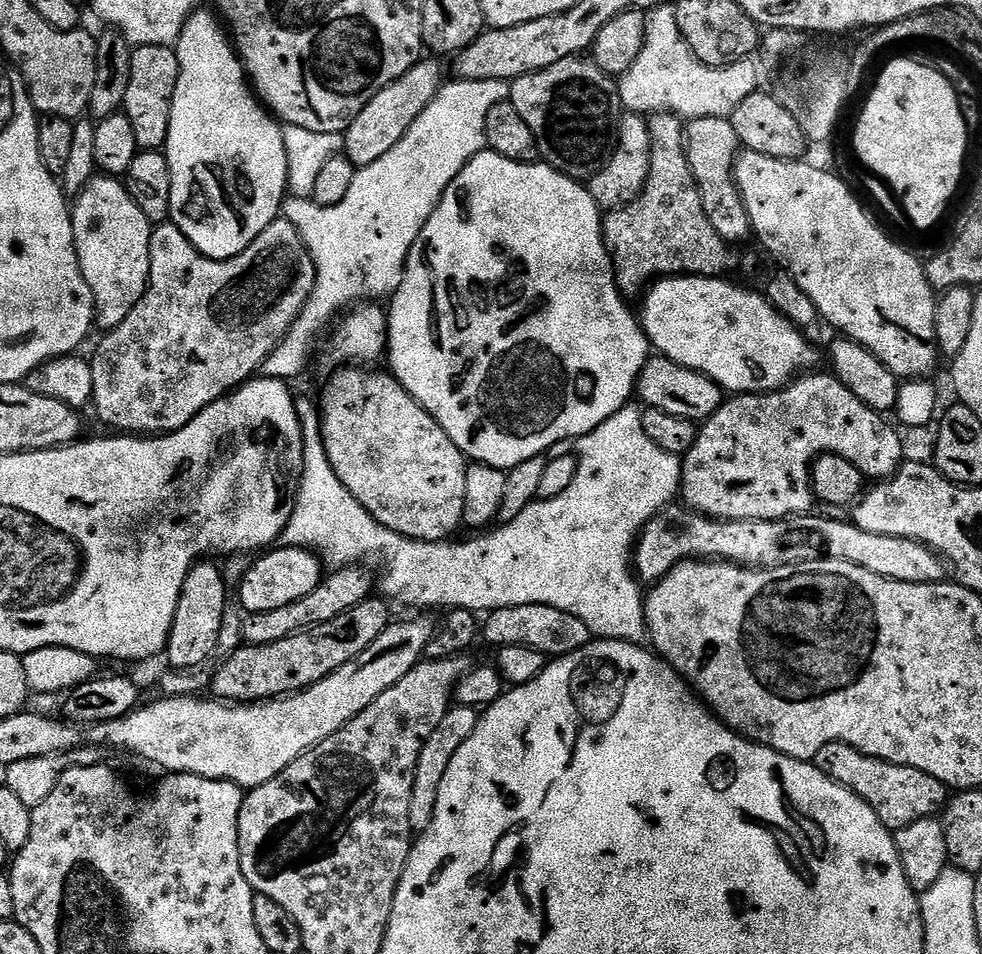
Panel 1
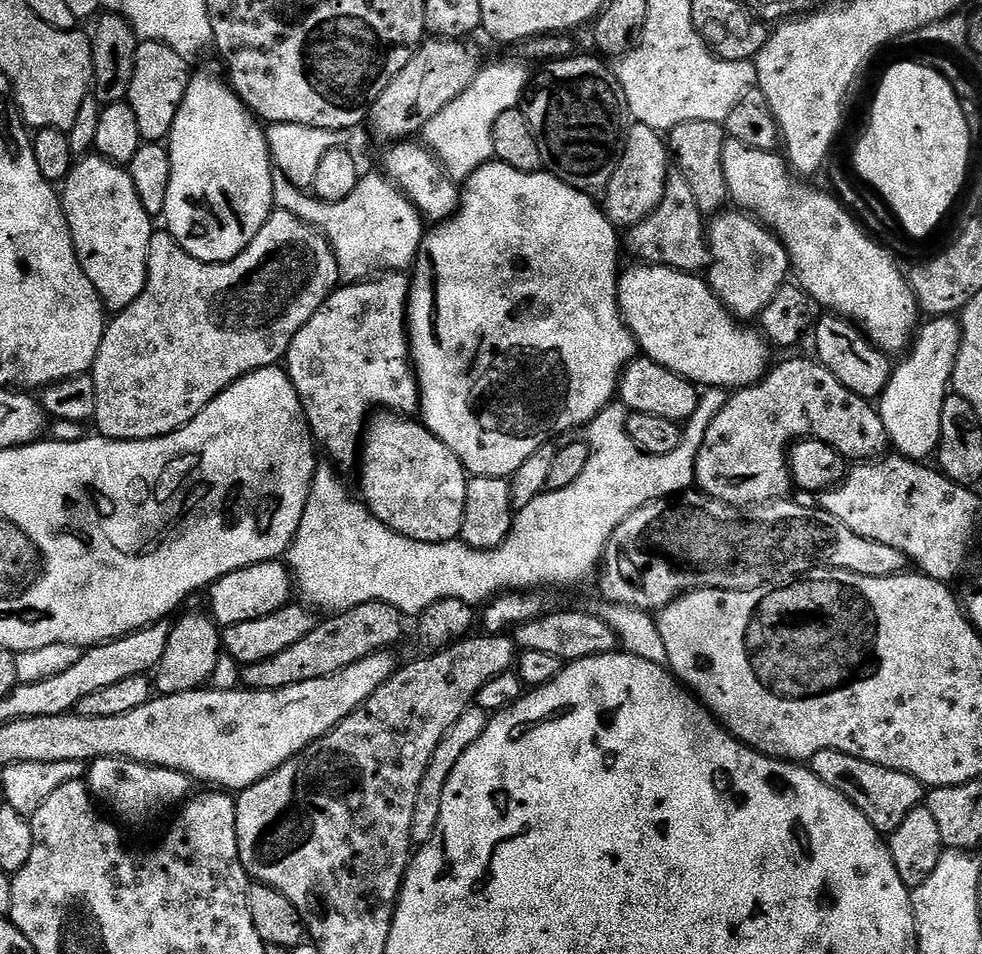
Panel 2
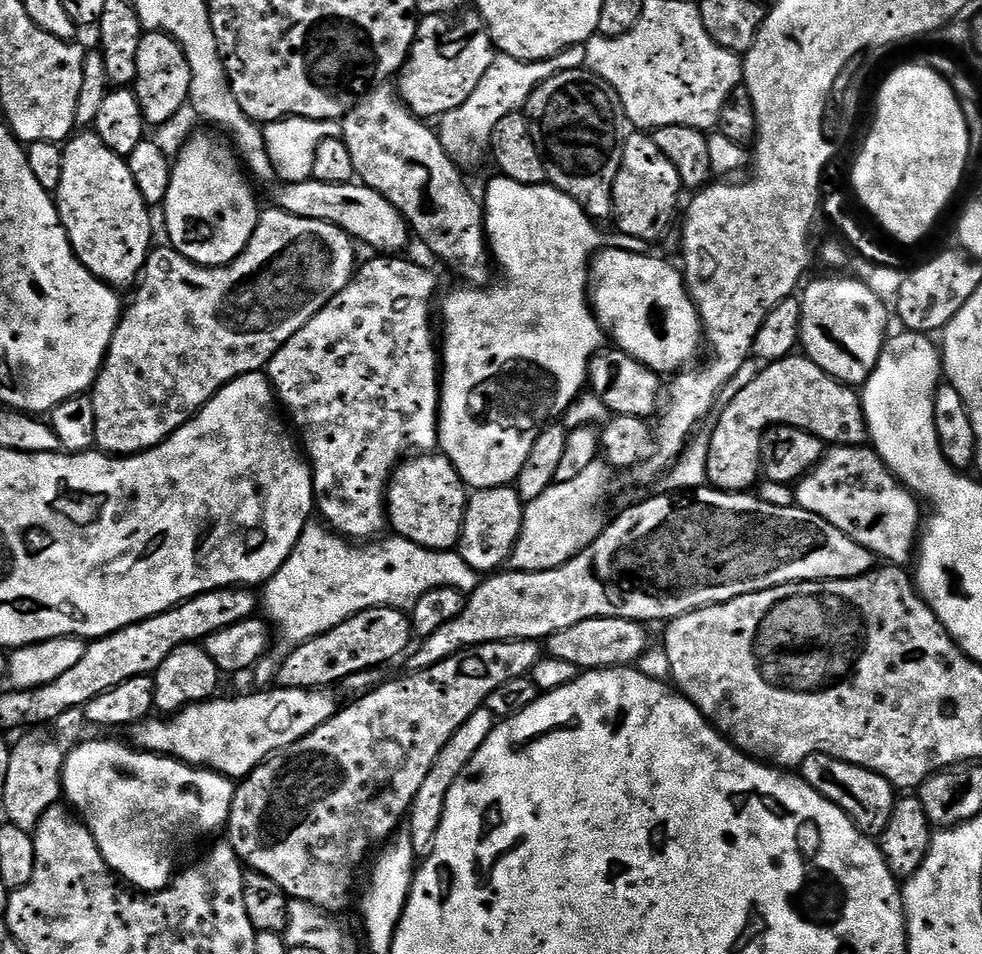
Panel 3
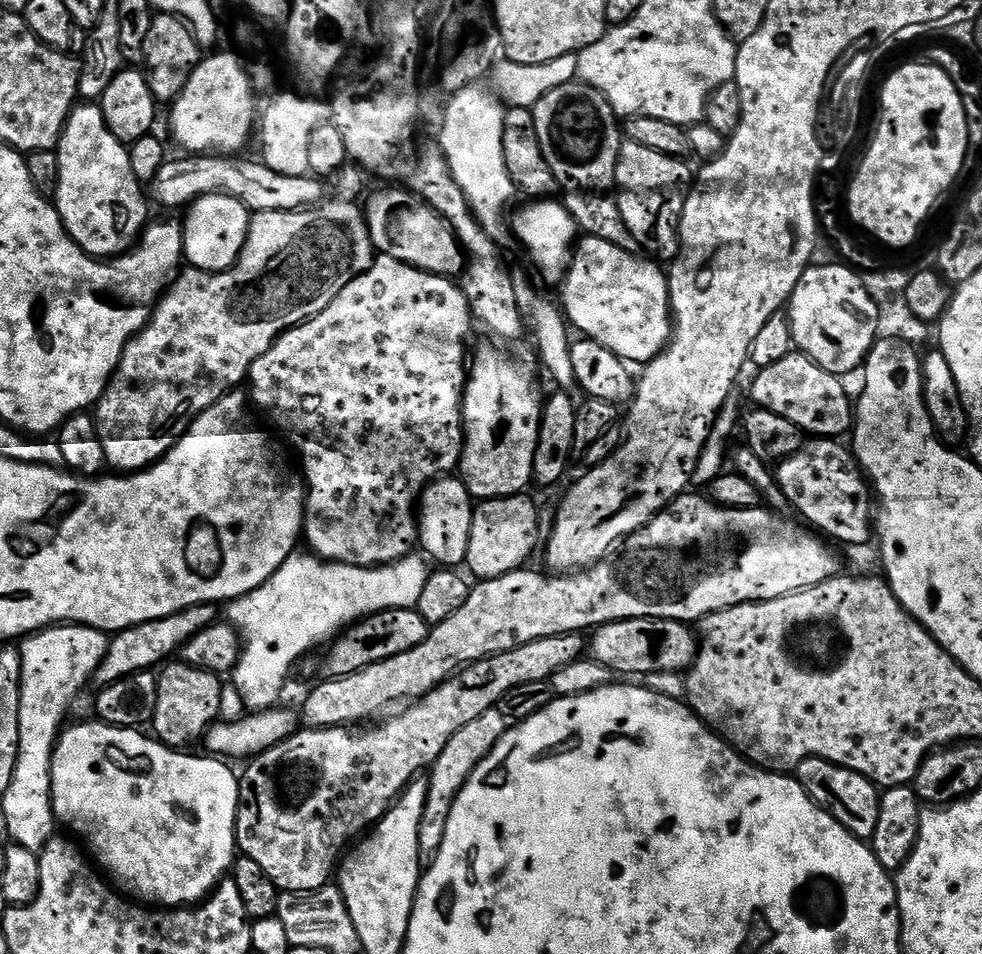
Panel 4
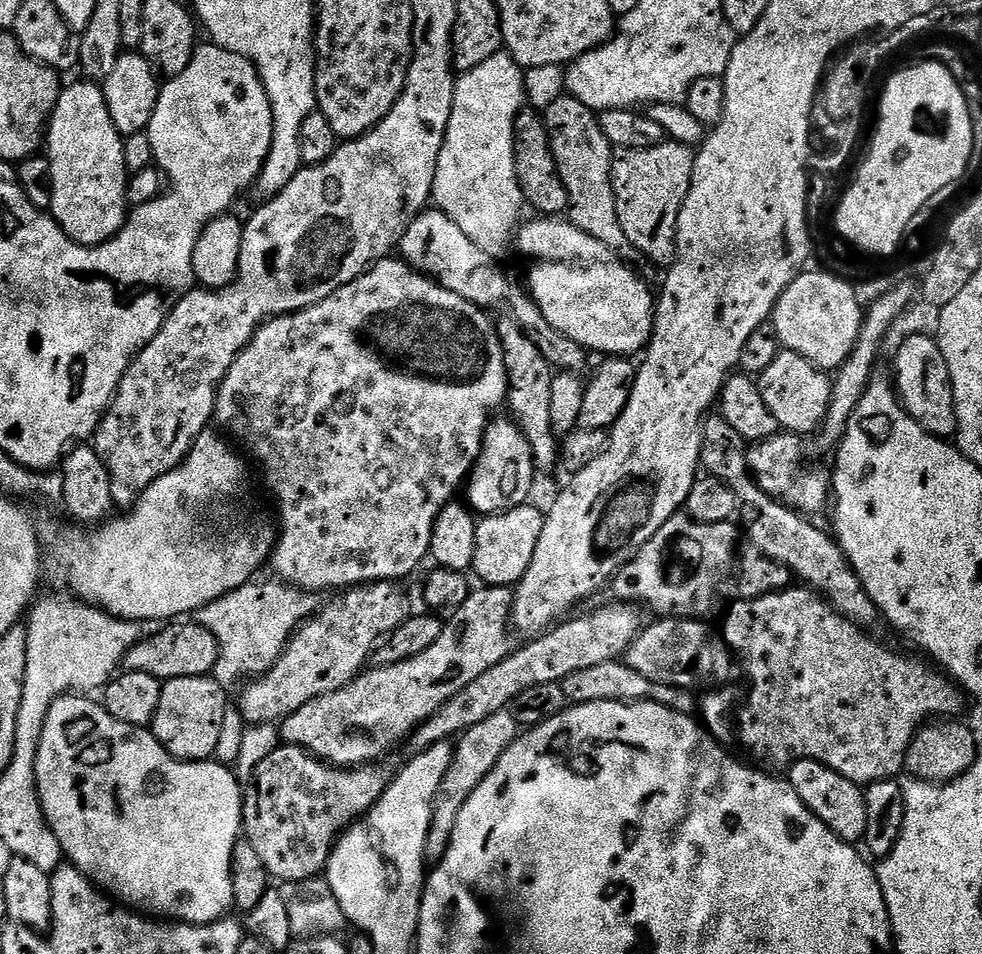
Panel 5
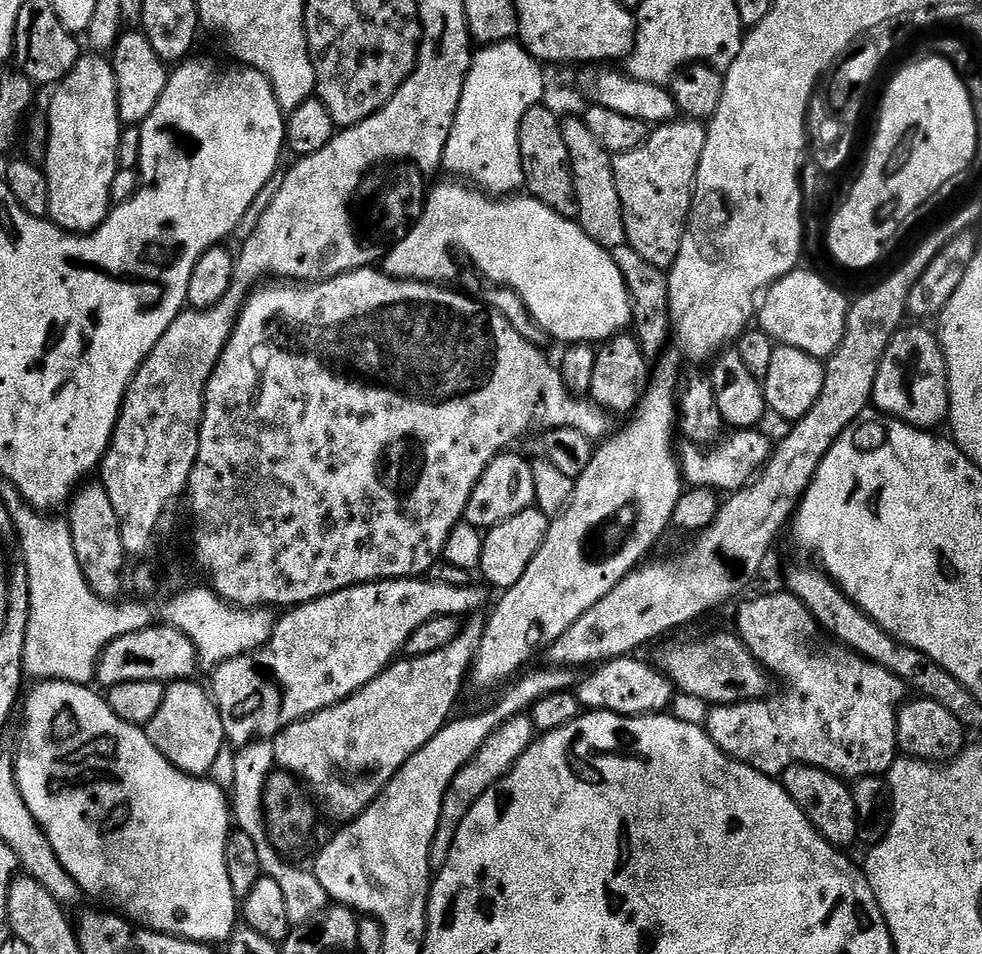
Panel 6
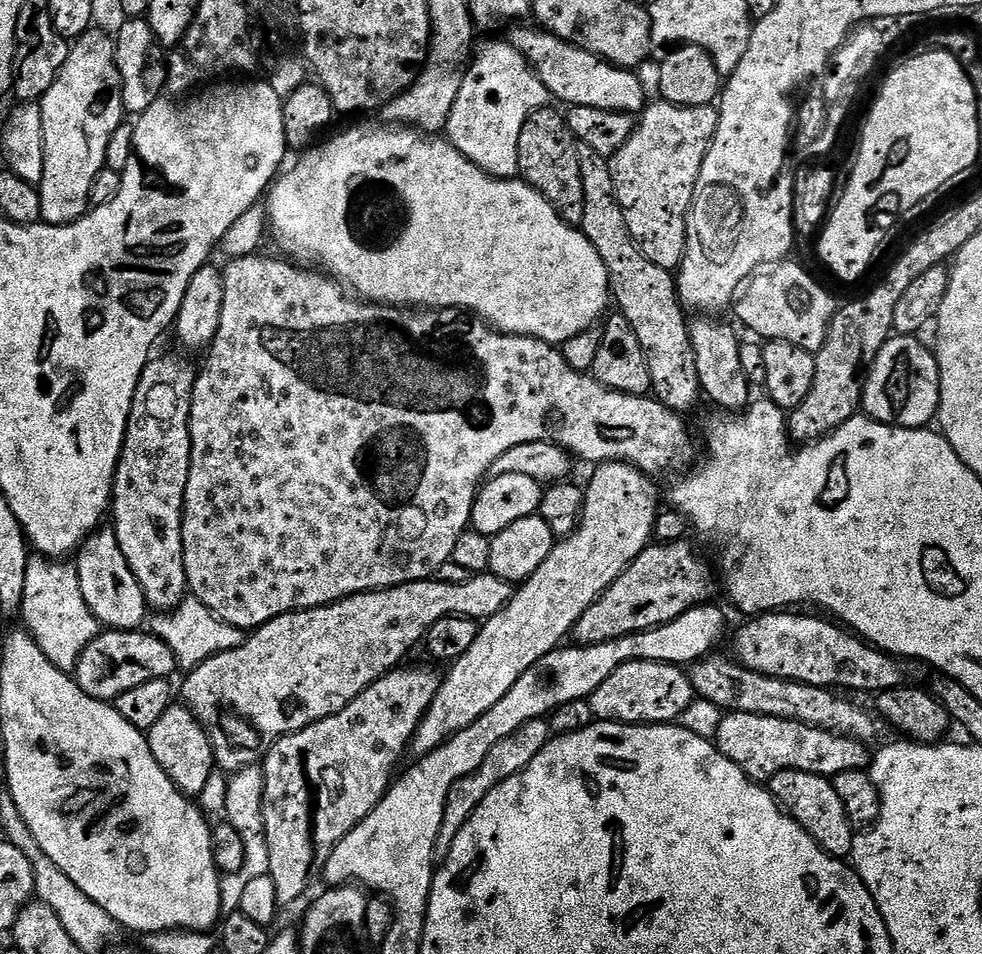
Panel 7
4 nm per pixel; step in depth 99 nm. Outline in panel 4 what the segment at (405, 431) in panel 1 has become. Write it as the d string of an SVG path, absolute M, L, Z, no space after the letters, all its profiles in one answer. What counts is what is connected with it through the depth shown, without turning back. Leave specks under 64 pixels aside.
M441 478L435 481L435 483L423 493L422 507L418 512L418 544L421 549L423 547L425 548L423 551L427 553L433 561L435 561L434 559L437 560L435 562L437 565L446 568L456 568L467 561L473 507L474 497L468 493L468 487L465 486L463 479L460 478Z

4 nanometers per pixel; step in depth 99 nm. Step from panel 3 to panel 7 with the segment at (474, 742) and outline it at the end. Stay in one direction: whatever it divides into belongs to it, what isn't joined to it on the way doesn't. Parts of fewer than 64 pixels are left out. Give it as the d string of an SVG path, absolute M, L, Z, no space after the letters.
M541 718L526 722L526 726L518 726L518 730L514 730L514 734L510 734L510 738L502 738L502 742L498 742L498 746L494 746L494 750L490 750L490 754L486 754L482 766L478 766L478 770L474 770L474 774L466 774L461 780L456 780L454 786L450 786L450 794L446 798L446 806L442 814L442 826L438 830L438 838L434 842L433 861L442 862L447 858L450 854L450 846L454 846L454 838L458 838L458 830L462 830L462 826L466 826L466 822L470 822L474 810L478 810L478 806L482 806L482 798L486 798L486 794L490 794L490 790L494 790L494 786L506 782L506 778L510 778L521 772L526 766L530 766L531 760L542 751L542 746L546 746L552 737L552 727L549 726L547 719Z

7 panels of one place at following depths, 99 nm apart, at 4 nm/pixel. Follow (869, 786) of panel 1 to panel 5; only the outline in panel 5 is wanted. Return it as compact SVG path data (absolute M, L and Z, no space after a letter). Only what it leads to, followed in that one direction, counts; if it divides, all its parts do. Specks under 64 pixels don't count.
M800 760L787 769L786 779L798 794L798 798L806 802L808 809L835 836L853 846L863 841L866 834L866 798L861 785L850 782L850 778L842 778L838 770L830 770L830 766L817 760Z

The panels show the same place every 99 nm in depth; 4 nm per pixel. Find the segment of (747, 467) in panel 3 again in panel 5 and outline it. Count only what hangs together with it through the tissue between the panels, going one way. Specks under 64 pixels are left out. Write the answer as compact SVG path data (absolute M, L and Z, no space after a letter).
M781 350L778 358L774 358L774 363L760 375L758 383L762 402L770 406L770 414L778 418L783 431L815 433L823 424L832 397L832 380L827 371L816 368L798 354Z

